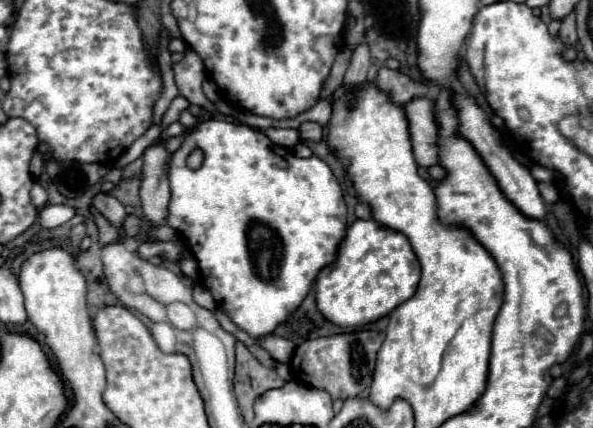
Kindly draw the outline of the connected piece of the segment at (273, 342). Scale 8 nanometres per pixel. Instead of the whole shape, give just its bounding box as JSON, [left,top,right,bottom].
[256,335,294,363]

